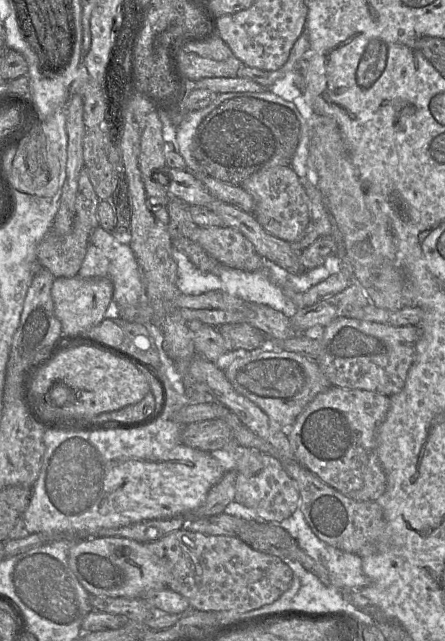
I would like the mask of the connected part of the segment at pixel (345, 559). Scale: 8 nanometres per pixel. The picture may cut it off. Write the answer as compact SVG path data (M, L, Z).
M327 544L323 565L330 576L330 585L336 589L359 590L369 584L362 569L360 556L339 550Z

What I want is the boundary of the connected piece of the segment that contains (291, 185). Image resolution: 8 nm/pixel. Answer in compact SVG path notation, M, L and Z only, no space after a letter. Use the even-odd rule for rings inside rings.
M277 166L257 172L249 177L241 187L254 200L252 214L260 225L273 236L287 242L294 242L310 223L309 197L291 166Z

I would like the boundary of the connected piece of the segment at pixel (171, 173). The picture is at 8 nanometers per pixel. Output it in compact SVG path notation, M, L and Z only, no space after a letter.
M165 166L155 173L155 180L165 187L171 197L182 200L188 206L208 206L215 200L202 181L187 169Z

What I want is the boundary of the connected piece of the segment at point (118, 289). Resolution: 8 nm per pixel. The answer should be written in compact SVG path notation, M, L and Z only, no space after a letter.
M98 226L90 236L85 258L77 276L81 278L108 278L113 283L113 301L108 317L119 317L122 307L133 307L146 301L145 287L133 250L129 243L120 243L115 236Z

